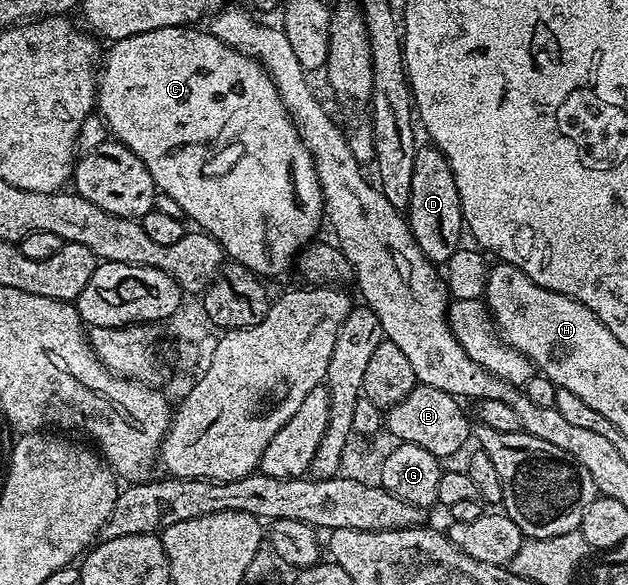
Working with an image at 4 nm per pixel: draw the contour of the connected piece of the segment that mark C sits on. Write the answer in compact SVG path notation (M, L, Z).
M196 26L146 30L146 34L134 34L130 38L115 41L102 60L102 71L96 86L96 108L107 122L109 133L127 148L134 150L134 154L138 154L142 162L146 162L146 170L150 170L150 178L154 178L157 189L174 198L174 202L182 206L185 217L189 221L192 219L196 223L193 225L199 231L216 239L229 261L246 266L261 278L280 276L287 268L293 267L296 257L300 255L300 249L317 239L316 231L319 230L320 224L322 228L324 199L320 193L318 174L312 165L312 155L310 150L306 150L294 122L289 118L286 106L268 76L268 71L253 56L234 50L226 42L214 38L211 31L199 32L200 30Z

